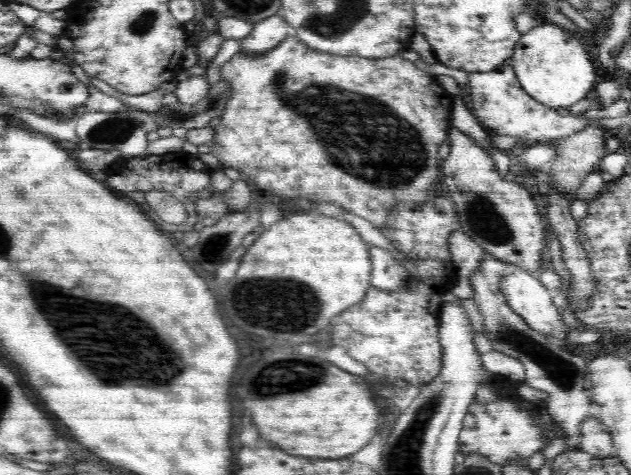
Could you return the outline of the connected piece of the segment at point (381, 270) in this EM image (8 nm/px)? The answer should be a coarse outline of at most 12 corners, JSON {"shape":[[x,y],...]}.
{"shape":[[369,245],[370,284],[402,292],[410,272],[388,252]]}

